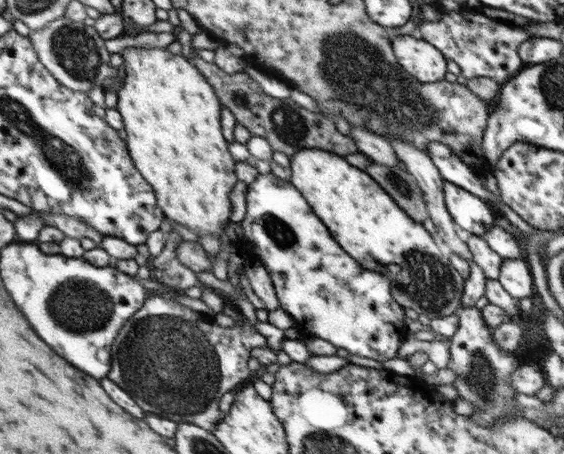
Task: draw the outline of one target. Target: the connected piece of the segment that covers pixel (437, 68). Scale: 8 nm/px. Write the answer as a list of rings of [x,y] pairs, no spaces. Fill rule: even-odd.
[[[417,34],[397,36],[394,40],[394,55],[403,69],[421,83],[435,83],[445,80],[447,61],[445,57],[420,39]]]

